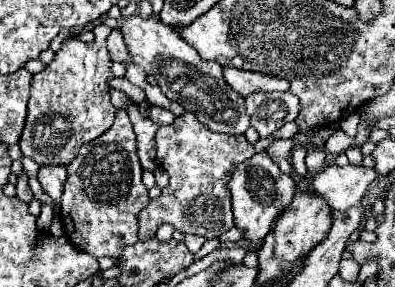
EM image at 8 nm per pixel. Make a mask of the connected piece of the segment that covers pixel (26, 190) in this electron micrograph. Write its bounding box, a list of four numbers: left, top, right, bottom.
[16,173,34,203]

